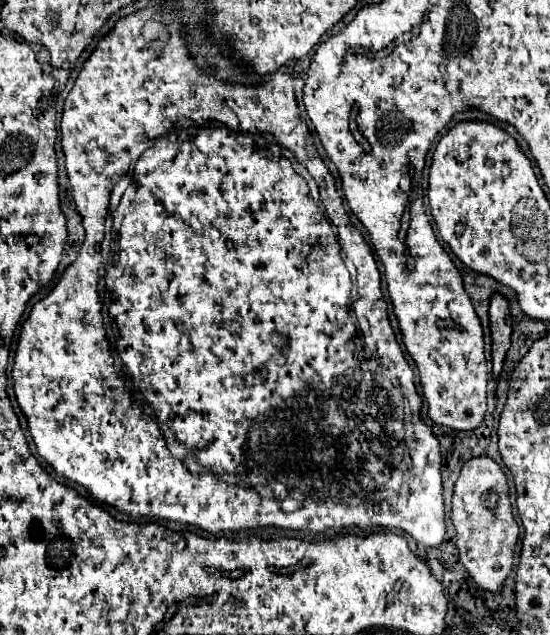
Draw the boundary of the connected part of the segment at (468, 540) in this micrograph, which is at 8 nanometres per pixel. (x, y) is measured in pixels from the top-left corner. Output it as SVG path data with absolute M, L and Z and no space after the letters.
M482 454L470 458L460 472L454 486L452 498L452 522L456 528L456 546L464 568L470 572L474 582L492 594L500 594L508 574L512 572L514 552L520 538L518 524L512 514L512 504L508 498L508 476L500 464Z

